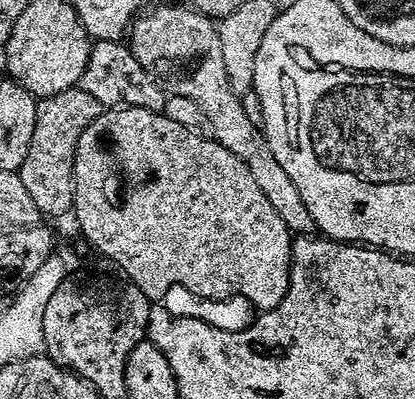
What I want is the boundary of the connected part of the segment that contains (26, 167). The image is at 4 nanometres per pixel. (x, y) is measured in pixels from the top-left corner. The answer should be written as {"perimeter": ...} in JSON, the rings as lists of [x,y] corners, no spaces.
{"perimeter":[[[81,87],[65,89],[64,91],[56,91],[56,95],[48,95],[39,100],[36,107],[36,127],[32,131],[32,143],[28,143],[28,155],[24,158],[24,163],[18,169],[18,178],[24,183],[28,195],[32,195],[32,203],[36,203],[39,214],[50,217],[62,217],[71,212],[74,208],[74,156],[76,155],[76,143],[80,139],[80,135],[84,131],[84,127],[88,127],[88,123],[92,123],[92,119],[96,119],[103,111],[103,105],[96,99],[92,99],[92,95],[88,95],[88,91],[84,91]]]}

